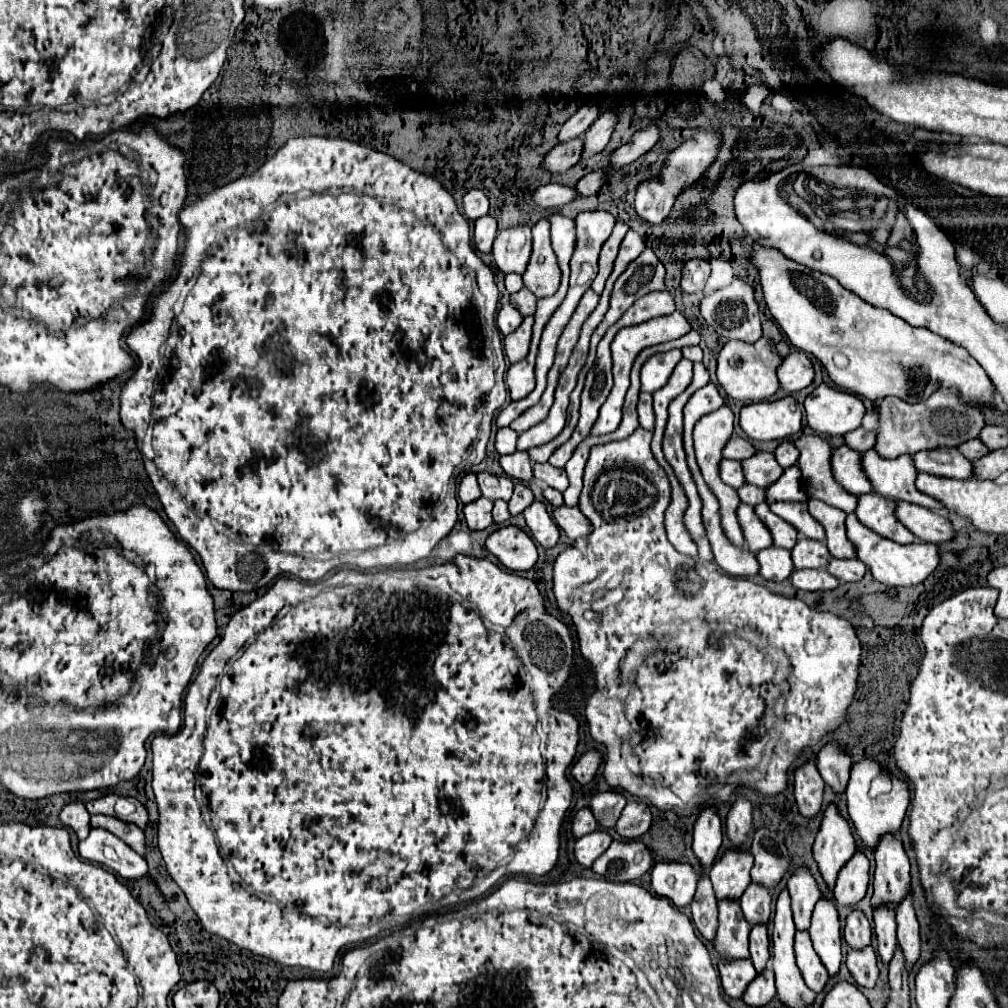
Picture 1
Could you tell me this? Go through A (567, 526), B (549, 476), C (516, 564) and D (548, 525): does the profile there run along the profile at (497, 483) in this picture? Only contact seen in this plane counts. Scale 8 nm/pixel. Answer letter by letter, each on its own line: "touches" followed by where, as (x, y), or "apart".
A: apart
B: apart
C: apart
D: apart

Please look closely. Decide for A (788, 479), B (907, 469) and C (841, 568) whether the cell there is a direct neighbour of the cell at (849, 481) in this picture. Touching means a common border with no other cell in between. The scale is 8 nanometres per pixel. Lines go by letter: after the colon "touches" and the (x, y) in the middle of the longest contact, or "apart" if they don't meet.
A: apart
B: touches (864, 472)
C: apart

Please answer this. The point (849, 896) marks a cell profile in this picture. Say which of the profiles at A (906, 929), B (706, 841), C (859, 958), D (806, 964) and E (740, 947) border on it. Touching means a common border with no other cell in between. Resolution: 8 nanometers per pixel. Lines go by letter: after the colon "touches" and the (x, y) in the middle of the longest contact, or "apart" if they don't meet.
A: apart
B: apart
C: apart
D: apart
E: apart

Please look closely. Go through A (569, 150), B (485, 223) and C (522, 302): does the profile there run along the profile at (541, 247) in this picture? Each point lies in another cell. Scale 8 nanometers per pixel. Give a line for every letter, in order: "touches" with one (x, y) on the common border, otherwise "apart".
A: apart
B: apart
C: touches (531, 292)

